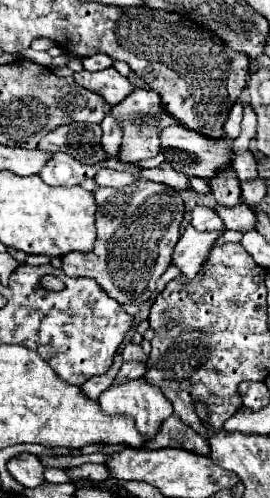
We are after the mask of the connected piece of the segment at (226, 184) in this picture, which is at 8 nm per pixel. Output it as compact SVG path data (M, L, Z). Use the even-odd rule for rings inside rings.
M232 168L220 172L216 178L210 180L212 196L216 198L218 204L222 206L236 206L240 204L240 184Z

